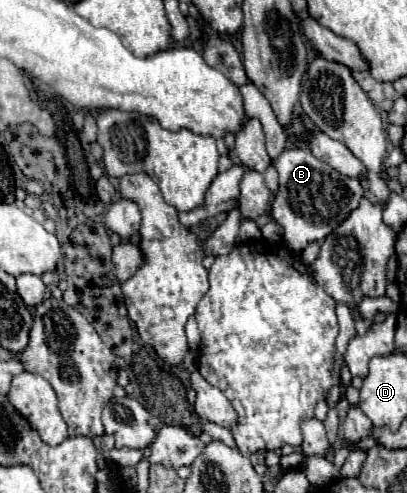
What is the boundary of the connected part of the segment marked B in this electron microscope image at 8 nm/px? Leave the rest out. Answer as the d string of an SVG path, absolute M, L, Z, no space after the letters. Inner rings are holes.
M298 147L298 149L288 149L284 151L278 159L276 159L276 169L278 169L278 191L274 193L274 201L272 201L272 209L270 209L270 217L282 227L284 231L284 245L290 247L292 251L304 251L310 243L322 243L340 223L344 223L350 213L360 205L360 199L364 195L364 189L360 185L358 179L354 177L346 177L342 173L338 173L334 167L330 167L328 163L316 159L308 147Z

